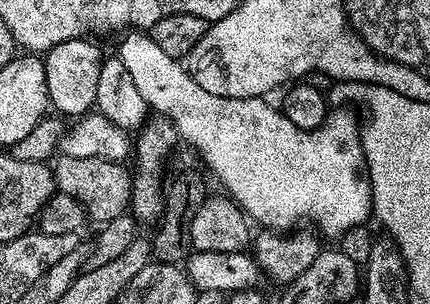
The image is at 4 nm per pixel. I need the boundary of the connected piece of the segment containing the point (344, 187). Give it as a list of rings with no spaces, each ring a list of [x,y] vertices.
[[[130,30],[125,33],[126,36],[118,44],[118,52],[116,58],[120,62],[124,62],[124,67],[128,69],[128,75],[132,77],[136,90],[140,90],[140,94],[144,97],[147,109],[153,110],[155,113],[166,116],[175,126],[175,130],[183,141],[185,139],[200,155],[206,159],[208,167],[214,171],[219,182],[223,184],[225,195],[228,196],[255,225],[261,226],[266,230],[273,230],[285,233],[287,230],[297,229],[307,220],[323,237],[326,236],[342,236],[345,232],[350,232],[353,228],[358,228],[366,219],[372,216],[372,194],[370,193],[370,178],[366,175],[366,159],[362,150],[362,133],[360,131],[359,117],[354,117],[349,112],[351,109],[346,106],[338,106],[327,115],[326,121],[319,128],[313,128],[311,132],[308,130],[300,130],[300,126],[292,126],[292,122],[288,122],[288,118],[277,107],[274,108],[269,104],[269,99],[253,96],[252,98],[224,98],[223,96],[213,96],[208,94],[208,90],[204,90],[204,86],[200,86],[191,78],[189,72],[186,71],[182,60],[174,60],[168,54],[164,54],[164,50],[160,50],[160,46],[156,46],[156,42],[145,31]]]

